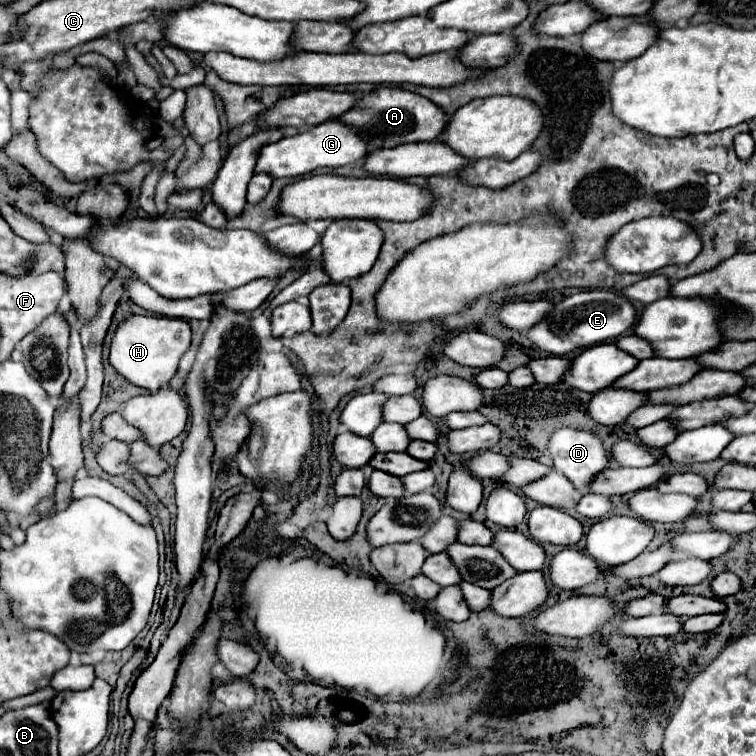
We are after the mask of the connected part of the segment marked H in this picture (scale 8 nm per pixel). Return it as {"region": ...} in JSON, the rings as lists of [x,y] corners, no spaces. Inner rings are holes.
{"region":[[[129,316],[115,332],[109,360],[111,366],[131,384],[157,392],[175,376],[179,360],[189,350],[189,344],[191,326],[187,320],[163,316]]]}

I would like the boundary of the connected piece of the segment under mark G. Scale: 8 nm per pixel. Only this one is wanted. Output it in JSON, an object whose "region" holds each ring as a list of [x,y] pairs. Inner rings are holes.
{"region":[[[323,122],[313,126],[311,130],[299,132],[295,136],[285,136],[279,142],[267,144],[257,160],[255,172],[271,174],[273,178],[301,178],[317,168],[339,168],[353,162],[363,162],[367,156],[367,142],[359,138],[357,130],[345,126],[343,122]]]}

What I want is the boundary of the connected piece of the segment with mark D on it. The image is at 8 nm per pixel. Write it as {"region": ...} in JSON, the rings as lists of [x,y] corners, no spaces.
{"region":[[[559,428],[551,434],[547,450],[553,456],[555,470],[565,474],[577,490],[585,490],[597,472],[609,468],[609,456],[603,442],[591,432]]]}

